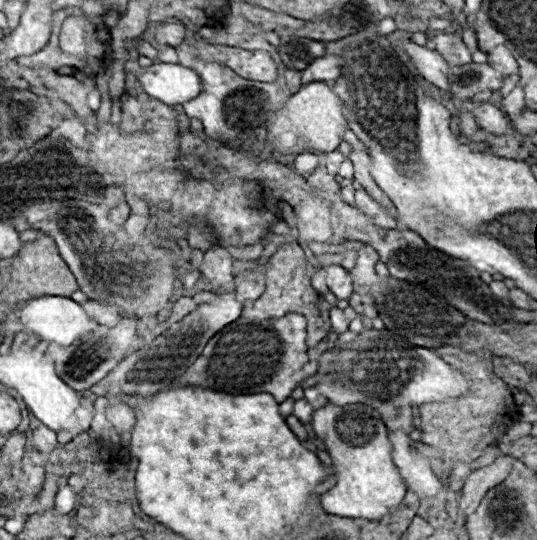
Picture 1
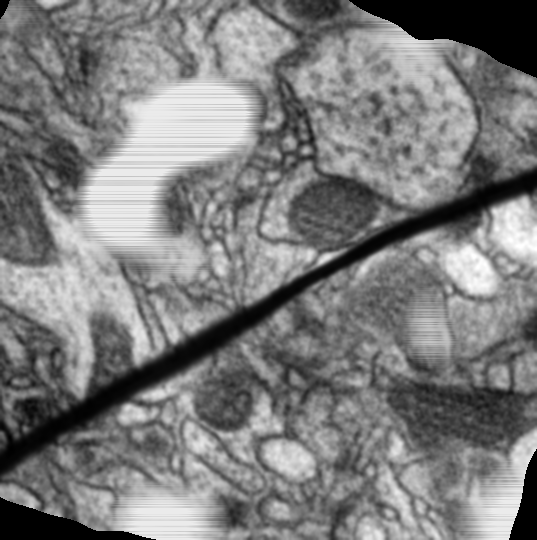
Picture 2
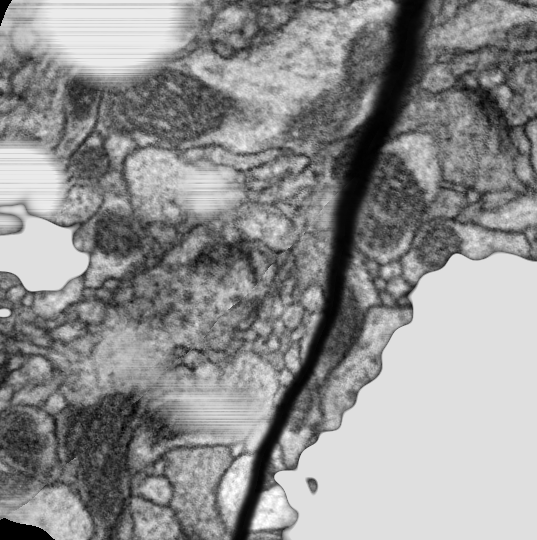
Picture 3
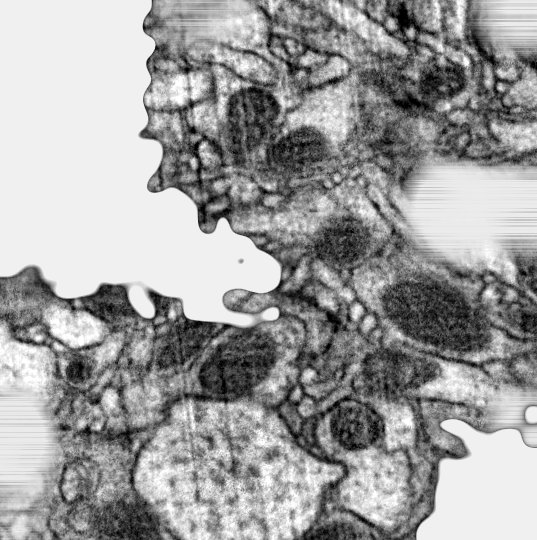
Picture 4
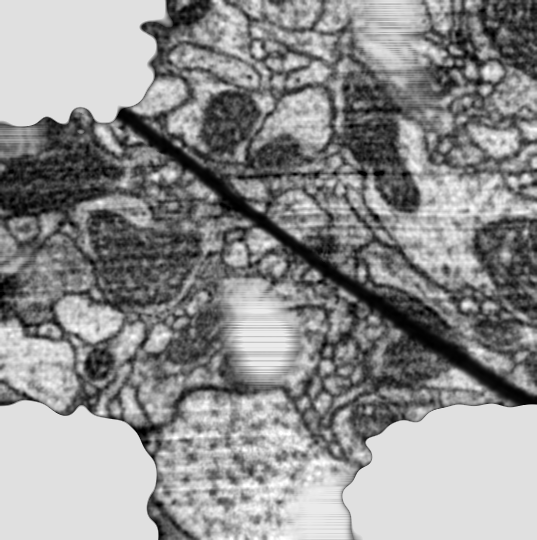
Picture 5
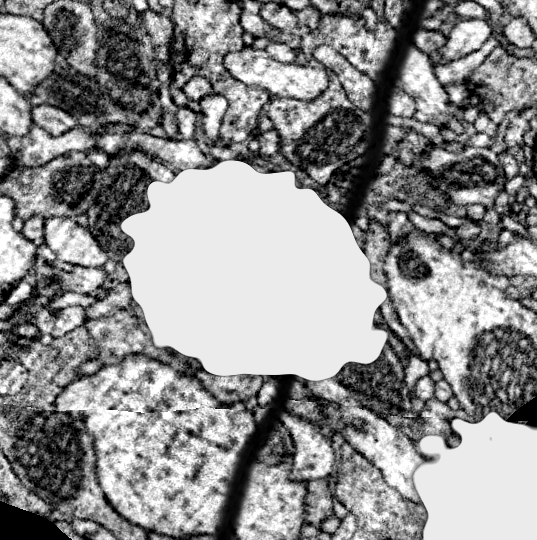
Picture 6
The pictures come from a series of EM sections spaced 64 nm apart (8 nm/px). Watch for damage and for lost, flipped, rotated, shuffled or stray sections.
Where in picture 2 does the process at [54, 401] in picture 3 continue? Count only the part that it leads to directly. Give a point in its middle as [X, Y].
[396, 447]

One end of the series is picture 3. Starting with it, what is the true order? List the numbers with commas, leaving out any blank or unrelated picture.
3, 1, 2, 5, 4, 6

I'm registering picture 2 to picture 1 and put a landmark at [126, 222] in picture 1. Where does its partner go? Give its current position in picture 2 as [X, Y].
[380, 349]

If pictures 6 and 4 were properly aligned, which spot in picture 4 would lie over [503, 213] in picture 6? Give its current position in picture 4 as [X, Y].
[481, 109]

